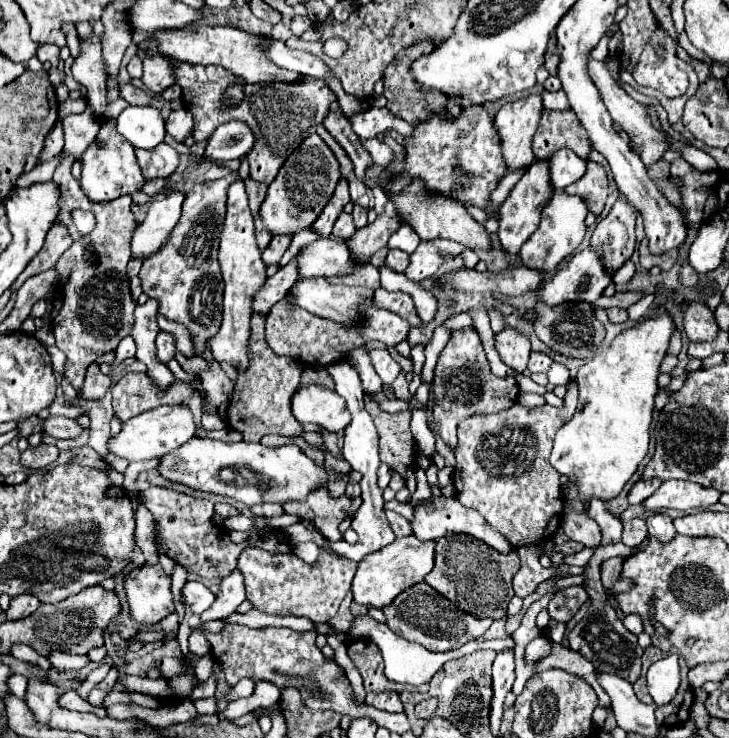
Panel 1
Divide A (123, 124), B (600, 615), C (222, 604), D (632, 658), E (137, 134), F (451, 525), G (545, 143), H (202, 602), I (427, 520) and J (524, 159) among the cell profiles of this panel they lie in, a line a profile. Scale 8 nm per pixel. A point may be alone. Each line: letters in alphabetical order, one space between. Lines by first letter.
A E
B D
C
F I
G
H
J

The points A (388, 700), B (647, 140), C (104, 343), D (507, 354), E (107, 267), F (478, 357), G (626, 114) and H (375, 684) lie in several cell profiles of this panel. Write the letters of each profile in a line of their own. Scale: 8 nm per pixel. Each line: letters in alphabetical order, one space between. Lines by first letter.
A
B G
C E
D
F
H

